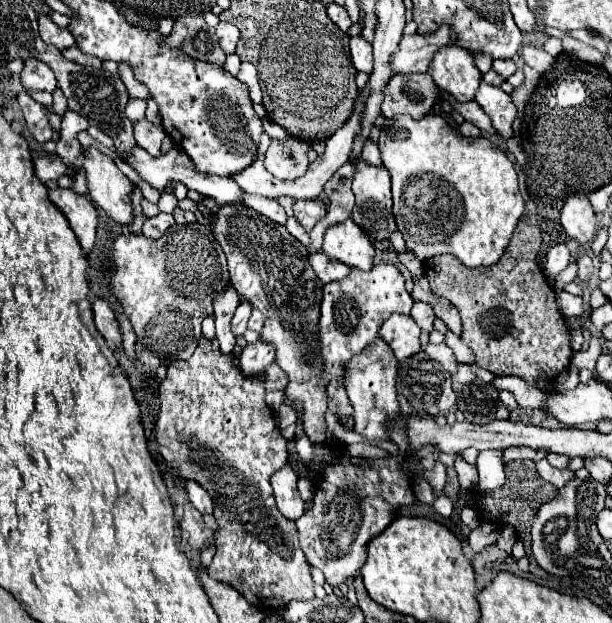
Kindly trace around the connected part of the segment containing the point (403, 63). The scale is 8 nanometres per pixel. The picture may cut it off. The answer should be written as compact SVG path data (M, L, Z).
M441 24L433 34L403 34L397 50L391 54L391 74L417 74L427 72L433 54L443 46L455 46L459 36L449 24Z

